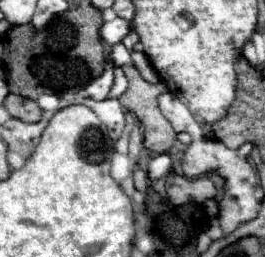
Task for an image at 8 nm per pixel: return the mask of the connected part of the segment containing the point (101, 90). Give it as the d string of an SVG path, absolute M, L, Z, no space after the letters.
M107 60L107 62L105 62L105 72L87 86L91 98L103 100L103 98L109 94L111 86L113 86L113 70L115 70L115 64L113 64L111 60Z

